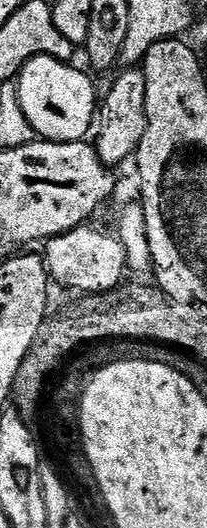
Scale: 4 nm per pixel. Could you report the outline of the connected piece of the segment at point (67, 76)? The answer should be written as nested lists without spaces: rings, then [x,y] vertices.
[[[37,55],[36,58],[29,59],[23,66],[17,77],[17,87],[19,89],[19,104],[24,110],[29,124],[40,139],[48,142],[78,142],[86,139],[87,129],[92,129],[97,118],[97,94],[95,98],[95,86],[91,83],[90,73],[82,74],[79,70],[74,70],[74,65],[66,62],[59,62],[48,55]]]

